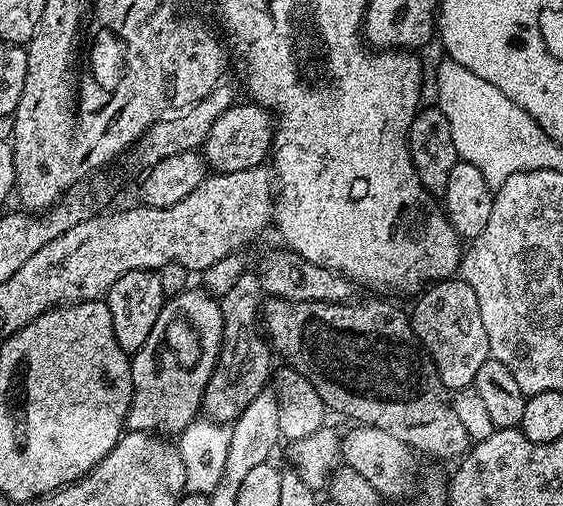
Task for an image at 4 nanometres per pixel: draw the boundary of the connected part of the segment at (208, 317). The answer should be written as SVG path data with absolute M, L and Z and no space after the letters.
M188 288L164 300L161 315L157 315L157 323L153 323L153 331L149 331L149 339L145 339L143 346L130 358L128 430L178 435L200 416L205 387L223 346L223 313L215 297L196 289Z

